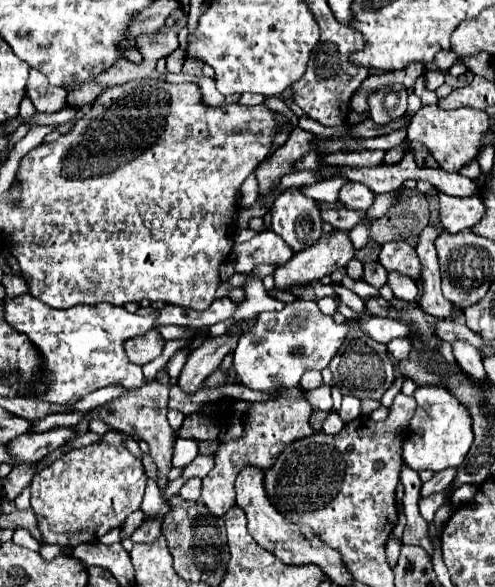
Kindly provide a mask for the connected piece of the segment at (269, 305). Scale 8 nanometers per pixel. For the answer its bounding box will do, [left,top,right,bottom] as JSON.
[234,278,285,322]

